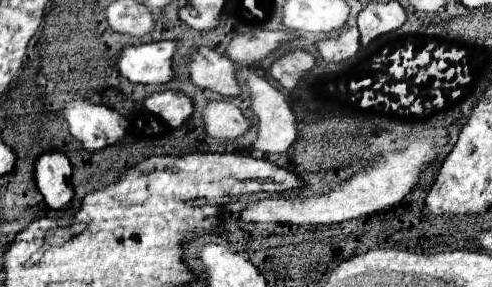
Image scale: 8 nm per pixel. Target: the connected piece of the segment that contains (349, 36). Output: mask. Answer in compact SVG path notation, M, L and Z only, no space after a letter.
M346 28L316 46L326 62L348 62L360 52L360 32L358 28Z

